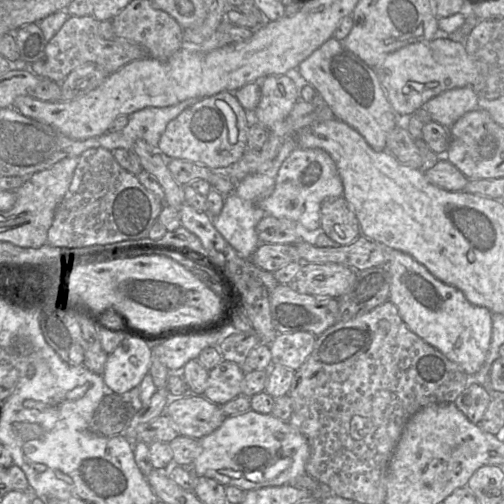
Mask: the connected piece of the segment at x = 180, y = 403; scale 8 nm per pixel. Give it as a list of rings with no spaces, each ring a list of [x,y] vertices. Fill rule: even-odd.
[[[203,395],[171,398],[165,414],[172,419],[179,435],[197,440],[215,431],[226,417],[220,405]]]

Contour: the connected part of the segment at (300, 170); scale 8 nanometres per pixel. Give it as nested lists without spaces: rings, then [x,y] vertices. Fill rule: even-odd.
[[[297,147],[281,164],[272,194],[261,200],[259,207],[266,215],[295,221],[308,232],[316,232],[320,228],[322,202],[340,196],[343,196],[343,183],[331,156],[319,148]]]

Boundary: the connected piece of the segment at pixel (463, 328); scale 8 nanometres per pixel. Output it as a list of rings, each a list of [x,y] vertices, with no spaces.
[[[390,249],[386,268],[391,276],[389,301],[398,308],[408,328],[473,379],[490,347],[493,313],[485,307],[471,304],[459,289],[434,277],[407,253]]]

